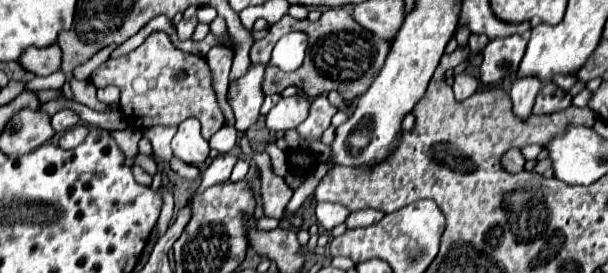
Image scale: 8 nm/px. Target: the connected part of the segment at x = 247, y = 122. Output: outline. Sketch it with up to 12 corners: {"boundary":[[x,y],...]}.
{"boundary":[[250,63],[230,81],[228,103],[236,129],[246,131],[260,117],[266,67]]}

